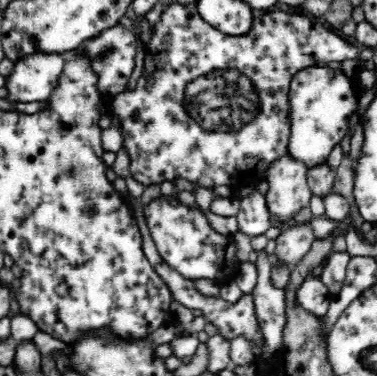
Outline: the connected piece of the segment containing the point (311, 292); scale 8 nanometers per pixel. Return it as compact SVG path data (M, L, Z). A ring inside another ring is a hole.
M311 274L297 288L295 305L303 307L315 317L323 318L327 314L332 297L330 290L320 281L319 276Z

